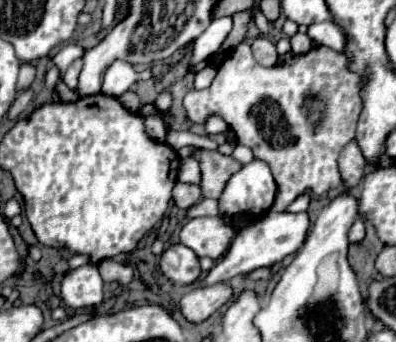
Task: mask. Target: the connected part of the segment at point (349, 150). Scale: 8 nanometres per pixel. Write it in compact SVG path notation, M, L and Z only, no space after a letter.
M351 141L341 151L341 157L339 157L339 173L341 173L343 185L347 189L359 185L359 181L365 177L365 159L363 159L363 153L359 151L359 147L357 147L355 141Z

